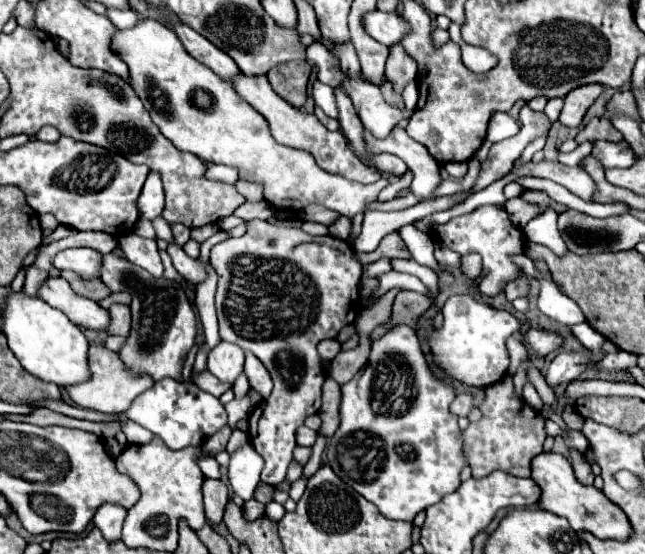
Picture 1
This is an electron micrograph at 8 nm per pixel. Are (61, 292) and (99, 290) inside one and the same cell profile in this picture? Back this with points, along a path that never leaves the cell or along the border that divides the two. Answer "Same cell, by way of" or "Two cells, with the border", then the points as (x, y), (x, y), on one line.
Two cells, with the border (62, 278), (68, 281), (68, 284), (70, 284), (76, 294), (84, 298), (90, 298), (94, 302), (99, 302)

